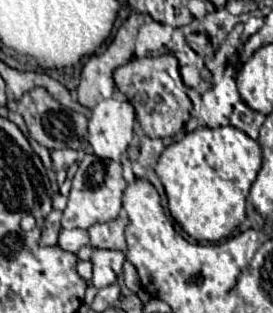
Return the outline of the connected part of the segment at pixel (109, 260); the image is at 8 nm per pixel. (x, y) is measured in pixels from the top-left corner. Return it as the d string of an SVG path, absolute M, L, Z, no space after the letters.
M93 249L91 263L93 263L93 277L91 283L99 287L107 287L115 281L115 277L121 273L125 261L125 253L121 251L109 251L109 249Z

